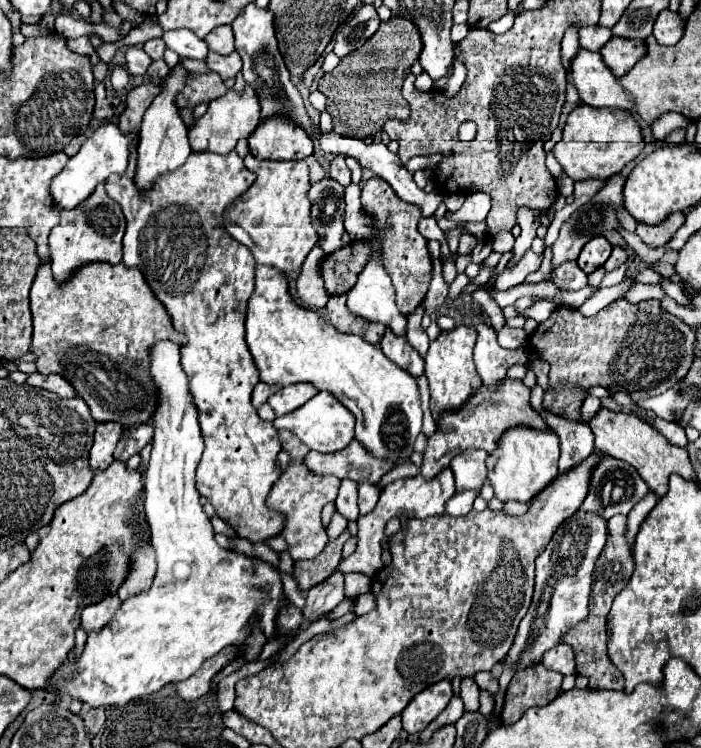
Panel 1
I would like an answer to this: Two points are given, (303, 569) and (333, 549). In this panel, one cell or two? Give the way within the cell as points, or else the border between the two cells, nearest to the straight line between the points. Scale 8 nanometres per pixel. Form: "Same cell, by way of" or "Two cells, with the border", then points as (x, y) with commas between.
Same cell, by way of (311, 565)

